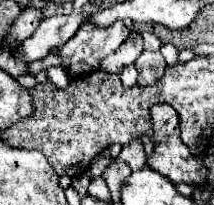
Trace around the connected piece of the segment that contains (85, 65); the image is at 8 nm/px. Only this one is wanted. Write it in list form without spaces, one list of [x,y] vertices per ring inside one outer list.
[[[118,21],[110,29],[84,23],[72,39],[58,47],[58,55],[66,69],[74,69],[74,75],[92,73],[100,67],[100,61],[114,53],[128,37],[128,27]]]

